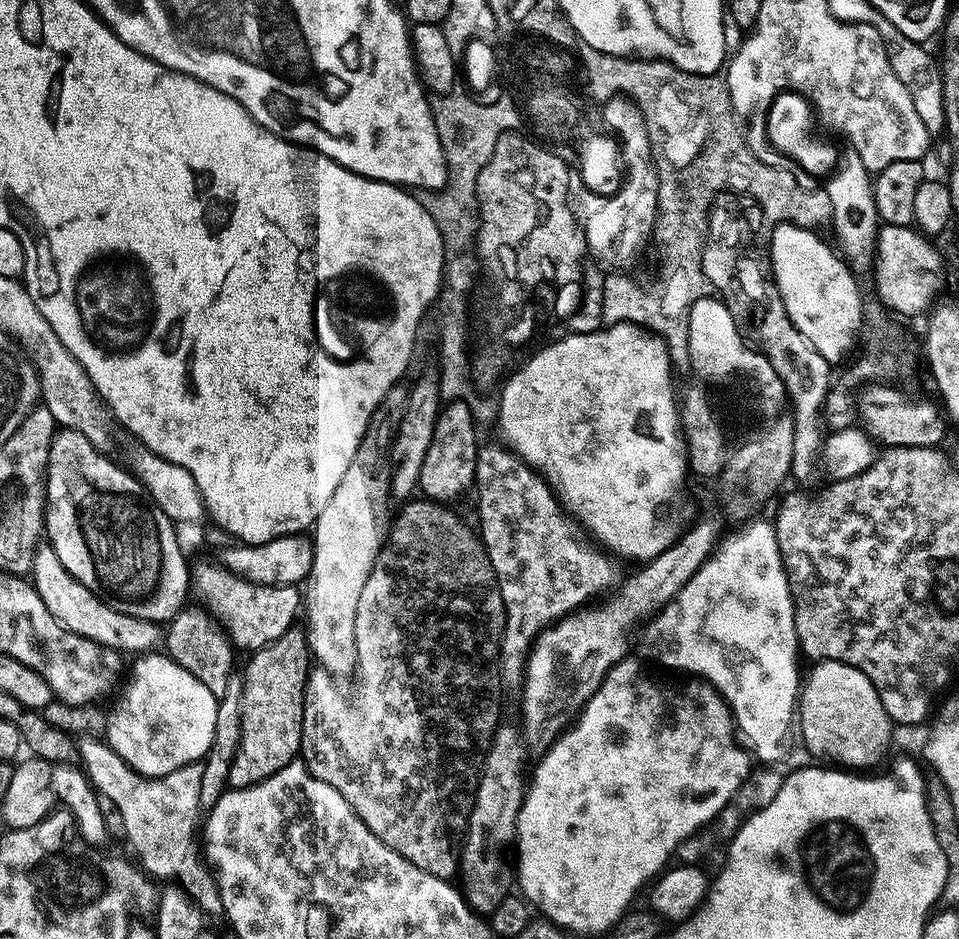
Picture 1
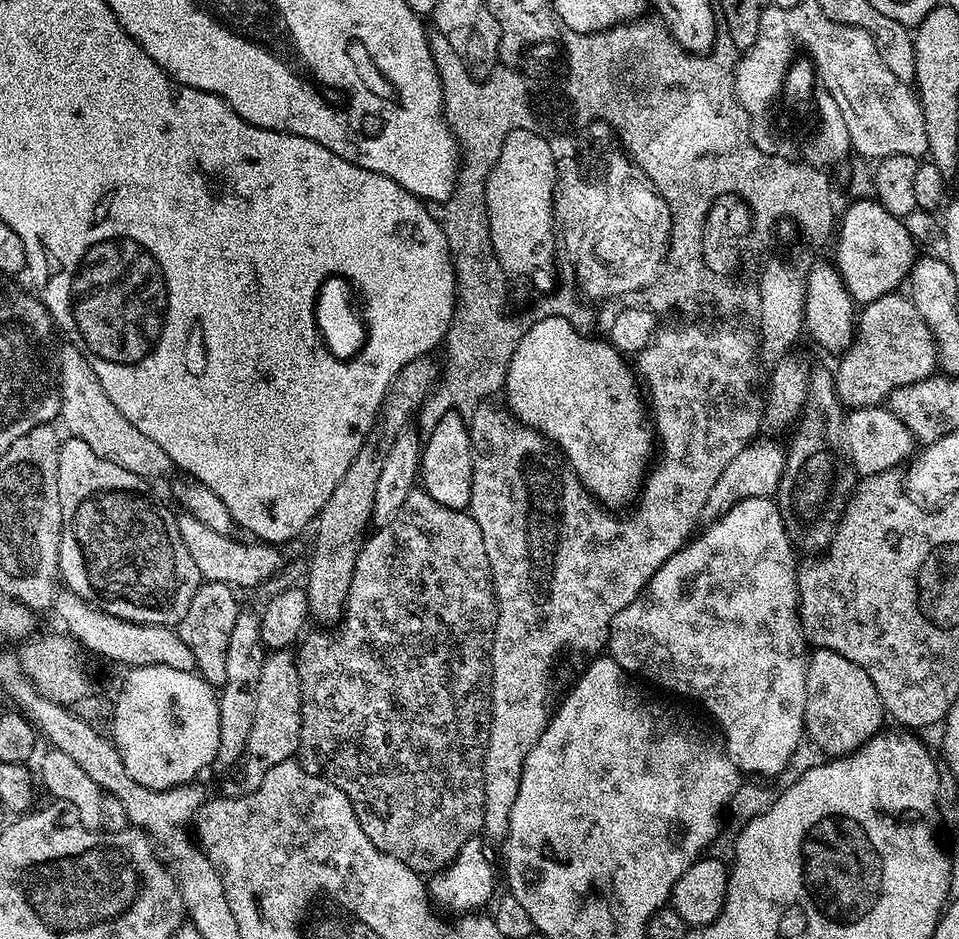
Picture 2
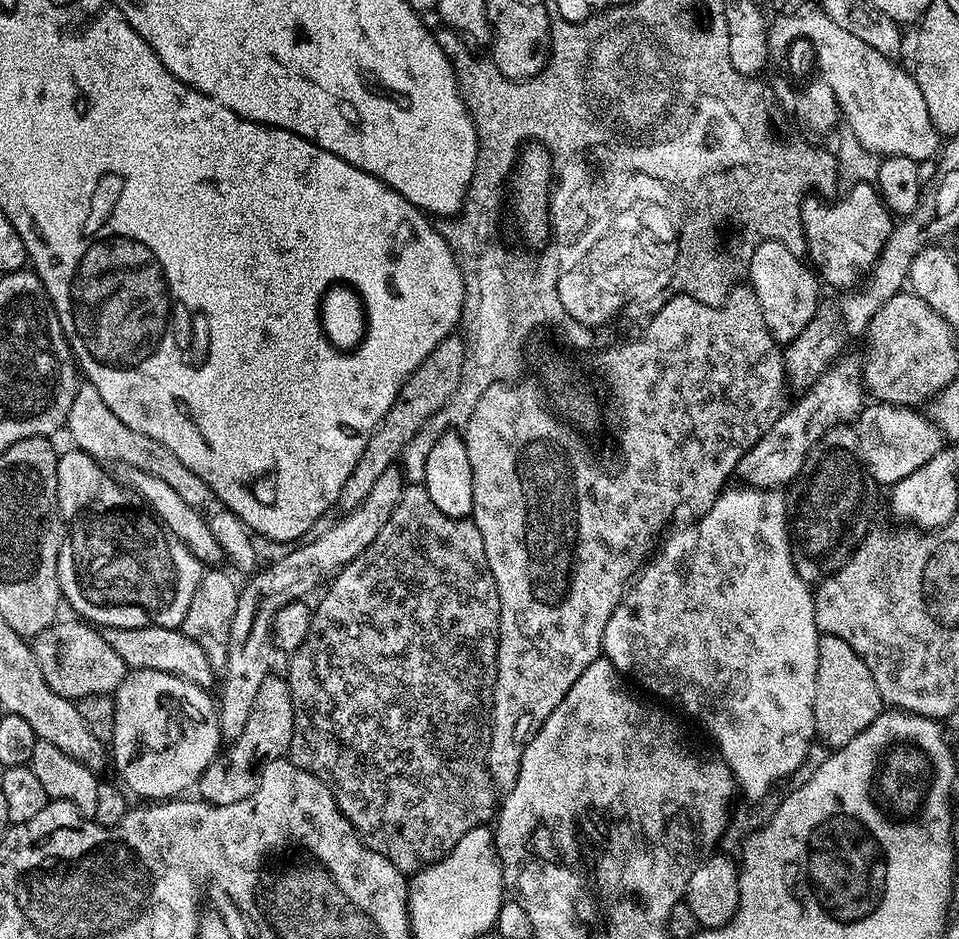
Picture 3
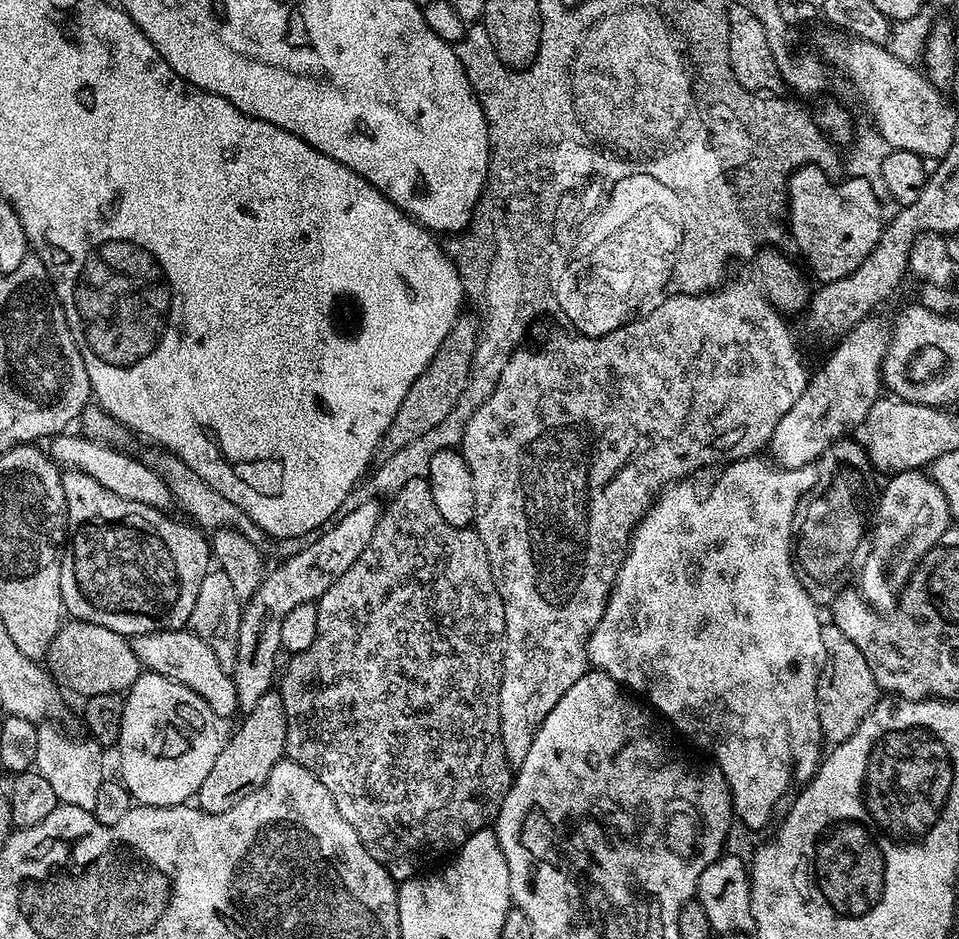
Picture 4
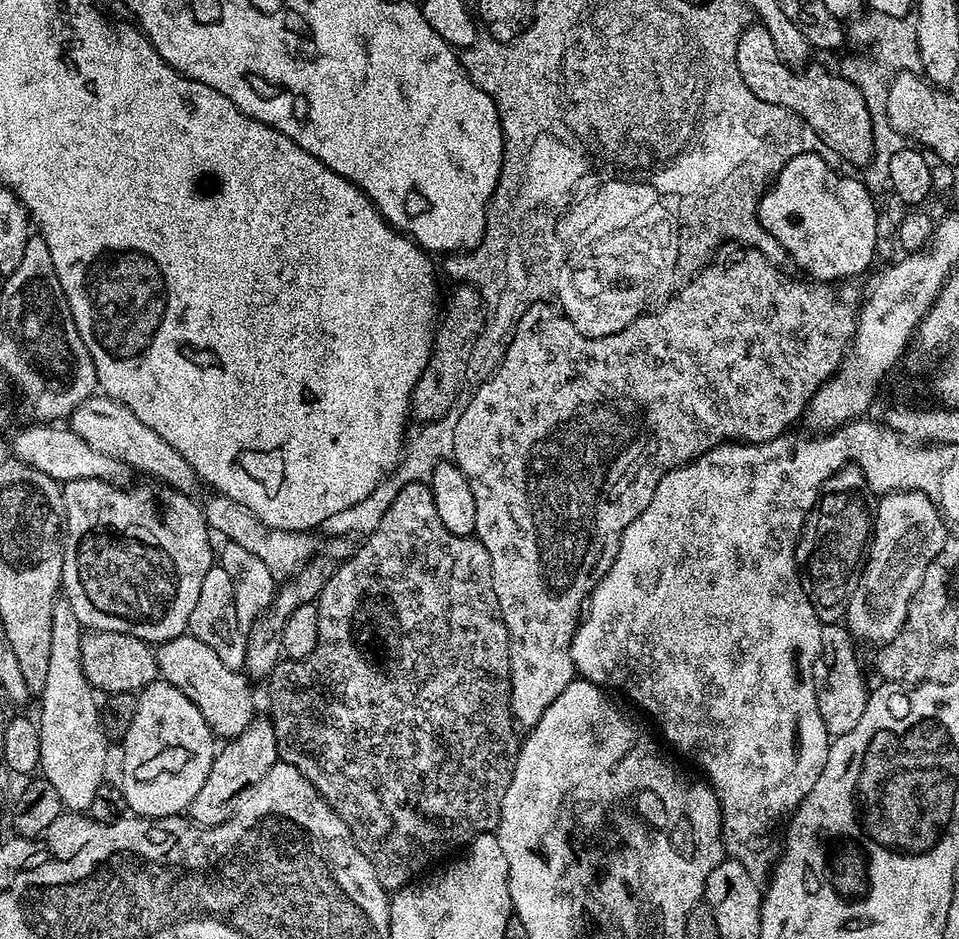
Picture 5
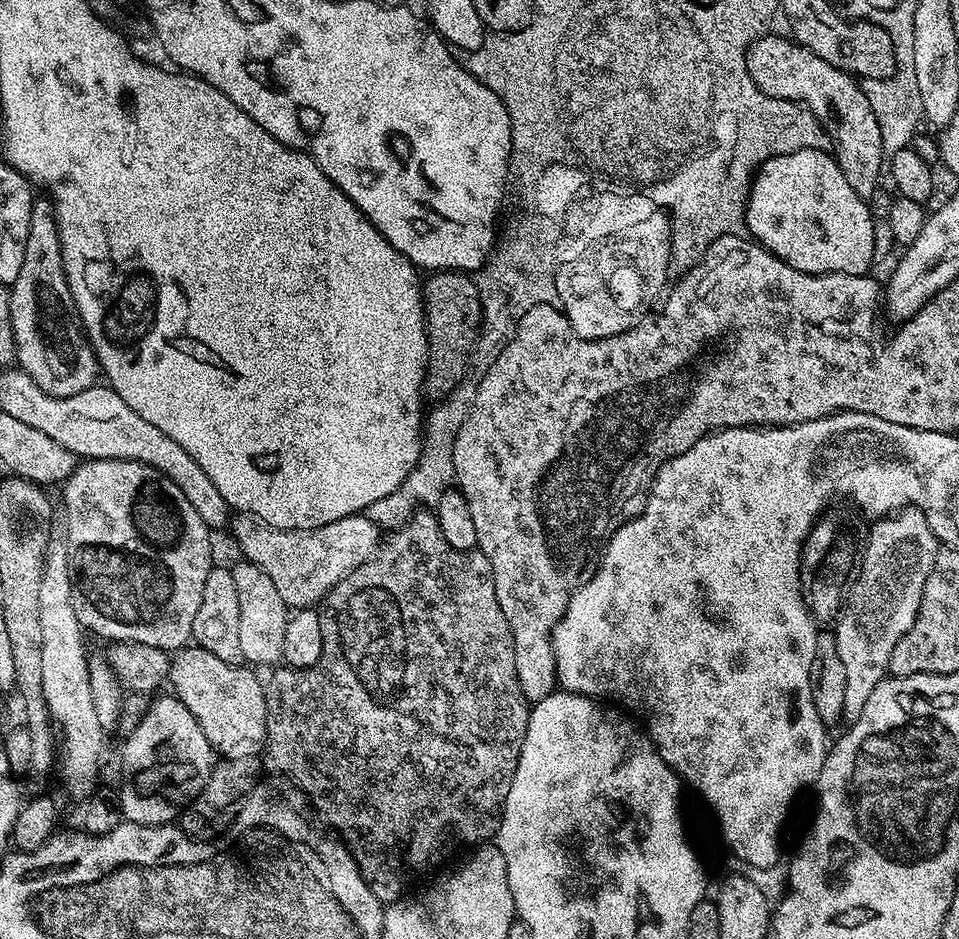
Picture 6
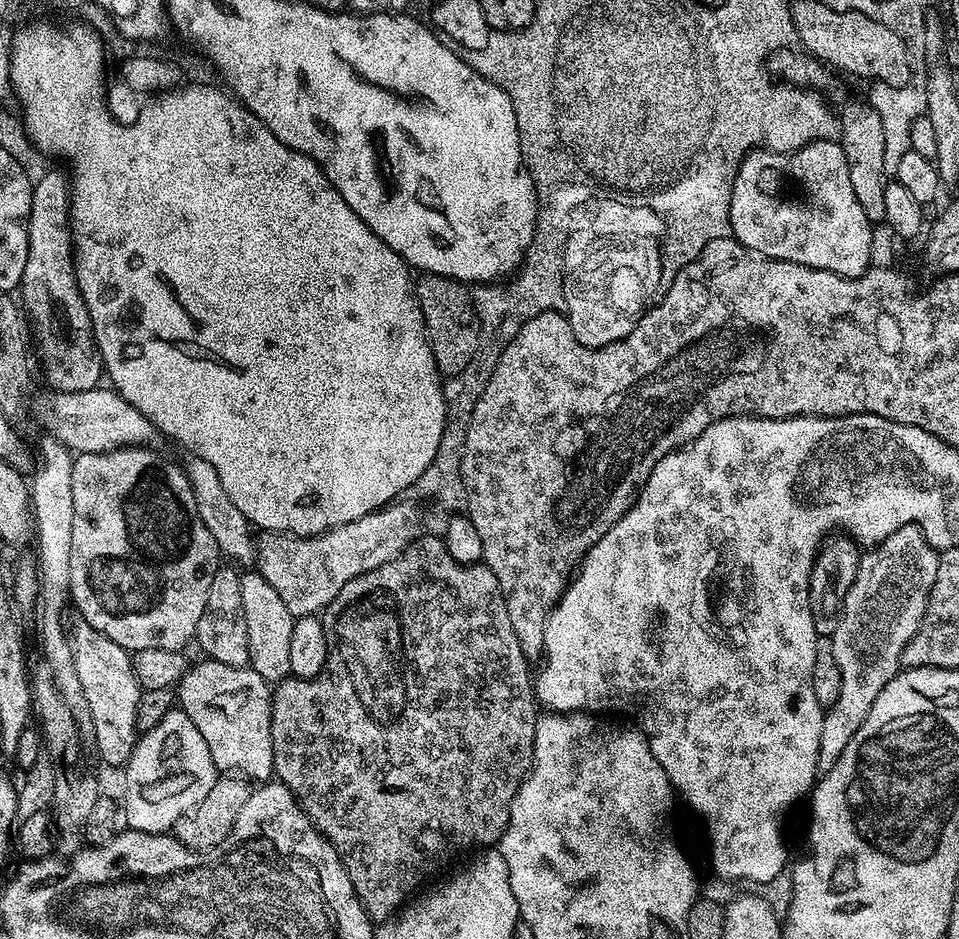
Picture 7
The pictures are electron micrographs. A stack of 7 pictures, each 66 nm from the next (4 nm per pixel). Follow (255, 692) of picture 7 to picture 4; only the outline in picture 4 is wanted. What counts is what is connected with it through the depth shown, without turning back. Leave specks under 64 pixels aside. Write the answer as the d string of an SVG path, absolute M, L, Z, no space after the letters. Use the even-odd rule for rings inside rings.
M176 628L162 630L141 636L131 637L134 654L138 654L141 665L147 671L157 672L198 694L210 706L210 710L218 718L232 716L238 712L238 694L235 682L232 680L229 669L218 666L218 658L214 658L214 650L202 642L190 630Z

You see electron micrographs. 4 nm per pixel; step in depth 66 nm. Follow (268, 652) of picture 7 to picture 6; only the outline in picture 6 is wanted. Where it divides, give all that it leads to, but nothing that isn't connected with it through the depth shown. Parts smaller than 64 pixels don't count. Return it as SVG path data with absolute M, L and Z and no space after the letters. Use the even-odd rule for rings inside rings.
M241 559L239 563L233 563L231 569L234 574L234 586L238 589L238 626L244 660L252 666L279 665L284 658L282 642L286 638L286 622L290 609L282 602L282 597L278 595L274 581L266 574L266 570L254 566L249 560Z

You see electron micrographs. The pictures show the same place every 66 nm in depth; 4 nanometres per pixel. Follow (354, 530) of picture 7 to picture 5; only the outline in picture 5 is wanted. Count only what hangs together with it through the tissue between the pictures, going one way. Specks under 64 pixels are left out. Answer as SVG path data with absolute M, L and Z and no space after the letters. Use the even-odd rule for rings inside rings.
M219 494L209 497L209 500L202 504L204 521L209 529L215 535L217 532L218 535L225 536L223 539L227 543L242 546L249 554L258 557L270 569L270 574L274 574L276 581L291 581L317 555L315 535L271 528L266 526L266 522L262 522L262 518L258 518L258 514L254 514L254 510L246 510L246 506L234 502L234 498Z

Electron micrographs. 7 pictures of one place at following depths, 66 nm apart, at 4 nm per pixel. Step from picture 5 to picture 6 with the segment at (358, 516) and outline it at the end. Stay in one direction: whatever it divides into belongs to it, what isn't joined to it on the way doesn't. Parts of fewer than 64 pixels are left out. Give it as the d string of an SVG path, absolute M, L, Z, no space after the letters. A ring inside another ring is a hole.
M431 411L427 413L426 427L422 432L420 457L414 470L404 479L402 486L398 486L398 490L394 490L394 494L386 494L386 498L378 498L378 502L374 502L366 509L366 515L382 530L400 527L419 506L431 505L439 500L443 492L449 491L456 474L454 470L454 442L460 429L460 421L459 415L443 416L440 412Z

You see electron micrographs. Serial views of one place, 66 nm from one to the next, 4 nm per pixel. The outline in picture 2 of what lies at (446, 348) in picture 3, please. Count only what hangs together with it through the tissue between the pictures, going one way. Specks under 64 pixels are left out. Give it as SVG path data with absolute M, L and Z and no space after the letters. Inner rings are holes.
M432 354L420 356L414 362L402 366L402 370L388 387L388 393L382 402L380 412L376 415L372 431L365 438L358 454L350 462L346 474L338 482L334 494L330 494L326 506L320 512L318 517L320 529L316 532L316 553L313 554L312 565L308 568L306 591L311 619L321 620L324 623L321 625L335 625L344 615L358 551L357 545L354 546L352 543L365 535L364 527L369 527L378 478L381 477L382 464L390 454L392 444L411 425L408 424L411 420L413 423L414 417L441 379L442 368L438 360L436 364L434 357Z

